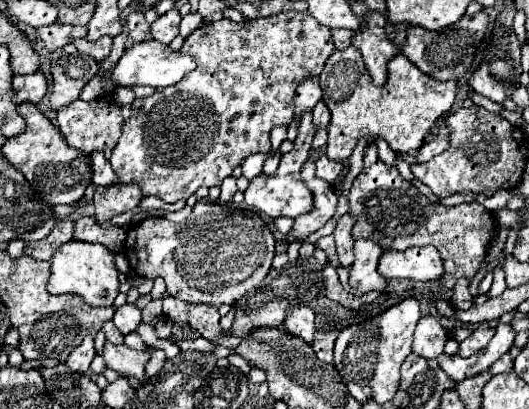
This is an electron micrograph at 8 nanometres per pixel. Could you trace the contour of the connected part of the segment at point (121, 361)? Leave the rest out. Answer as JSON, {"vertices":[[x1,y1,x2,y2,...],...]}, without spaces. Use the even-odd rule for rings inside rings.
{"vertices":[[110,341,104,343,104,361,108,369,114,369,120,375,136,377,140,383,146,383,146,363,150,361,154,347,148,349,130,349,124,343,114,345]]}

